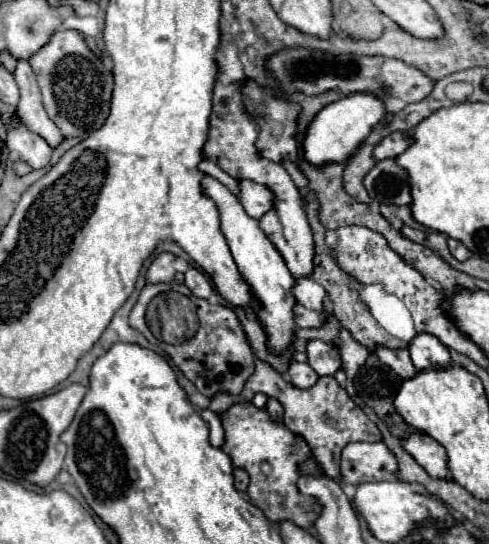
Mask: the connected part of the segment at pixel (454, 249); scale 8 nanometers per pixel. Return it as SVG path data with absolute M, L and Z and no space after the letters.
M447 238L447 246L449 246L449 252L453 254L453 258L459 260L459 262L465 262L467 258L473 256L461 242L457 242L457 240L453 240L453 238Z

